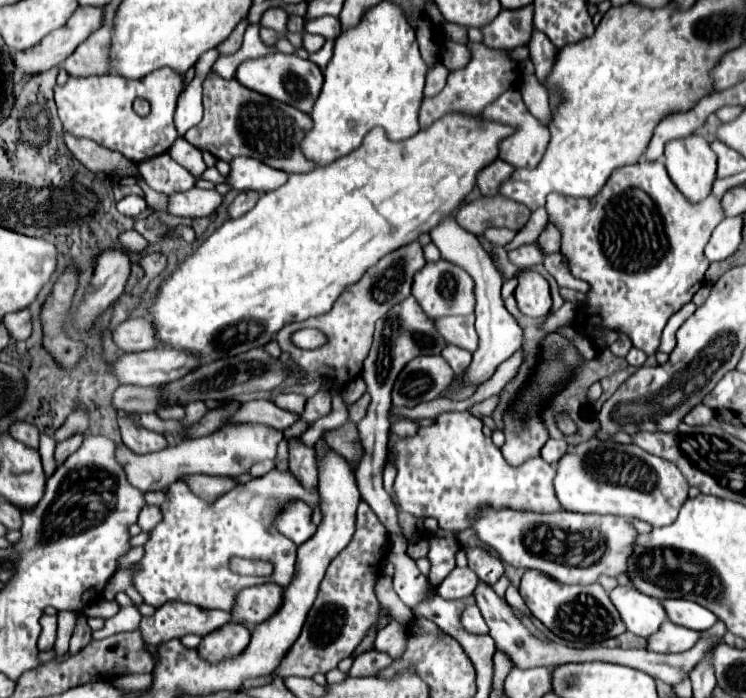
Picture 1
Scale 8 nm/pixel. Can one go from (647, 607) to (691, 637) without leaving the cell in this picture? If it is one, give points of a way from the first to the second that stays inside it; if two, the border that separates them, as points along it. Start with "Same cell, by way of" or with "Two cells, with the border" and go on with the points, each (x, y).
Two cells, with the border (648, 639), (650, 636), (653, 636), (658, 630), (660, 630), (660, 626), (668, 619)

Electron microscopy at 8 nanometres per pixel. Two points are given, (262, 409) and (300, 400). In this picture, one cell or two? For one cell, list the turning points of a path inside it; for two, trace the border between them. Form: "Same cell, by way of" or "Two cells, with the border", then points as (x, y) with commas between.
Two cells, with the border (274, 401), (274, 404), (276, 404), (276, 406), (279, 406), (280, 408), (287, 410), (288, 412), (297, 413), (297, 415), (299, 416)

